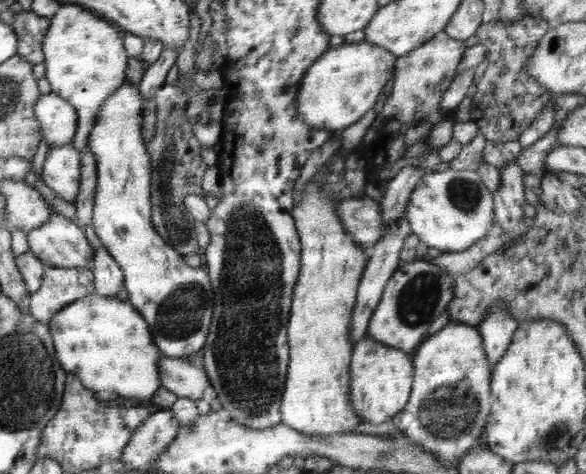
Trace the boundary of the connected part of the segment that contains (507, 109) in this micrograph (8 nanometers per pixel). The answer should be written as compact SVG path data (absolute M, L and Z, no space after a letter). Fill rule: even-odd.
M526 16L510 26L488 22L478 28L476 35L479 37L479 43L487 48L488 67L472 96L470 121L479 126L486 140L495 143L517 140L538 118L542 108L555 99L557 94L548 91L534 77L530 77L526 69L538 42L550 26L546 19Z

